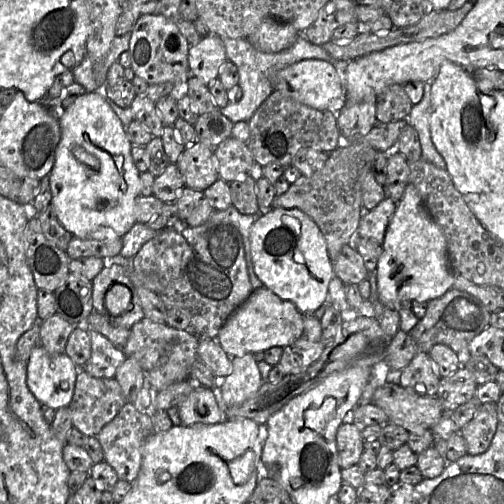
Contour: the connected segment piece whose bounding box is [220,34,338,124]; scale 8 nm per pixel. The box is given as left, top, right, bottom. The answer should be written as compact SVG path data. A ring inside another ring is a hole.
M300 34L296 42L289 48L277 52L266 53L257 49L247 38L222 38L226 50L227 59L233 62L239 71L239 86L243 93L239 101L230 101L221 113L228 117L234 124L239 121L249 122L259 106L275 90L275 76L282 69L306 59L320 59L332 63L335 66L335 60L323 48L307 40L303 34Z

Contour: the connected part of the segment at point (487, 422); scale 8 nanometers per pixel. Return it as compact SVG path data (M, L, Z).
M496 403L480 404L474 417L459 432L467 445L467 454L485 452L493 439L498 423Z

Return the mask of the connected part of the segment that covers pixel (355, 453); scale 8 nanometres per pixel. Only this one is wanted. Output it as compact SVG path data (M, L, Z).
M345 421L336 433L336 444L341 470L358 464L364 451L361 431L352 421Z

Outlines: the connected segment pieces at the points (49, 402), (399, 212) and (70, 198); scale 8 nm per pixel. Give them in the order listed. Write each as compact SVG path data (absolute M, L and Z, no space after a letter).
M41 345L35 346L27 361L27 386L41 405L54 410L69 406L73 397L79 367L66 354L49 354Z
M412 183L406 185L397 203L382 246L383 252L377 266L377 285L378 299L386 306L399 311L402 300L431 301L453 288L455 274L449 264L445 235L427 212Z
M86 92L55 115L59 120L61 139L48 177L52 194L50 205L58 221L73 237L79 239L123 237L136 223L136 202L141 195L140 172L131 155L133 144L127 136L126 128L102 92Z

